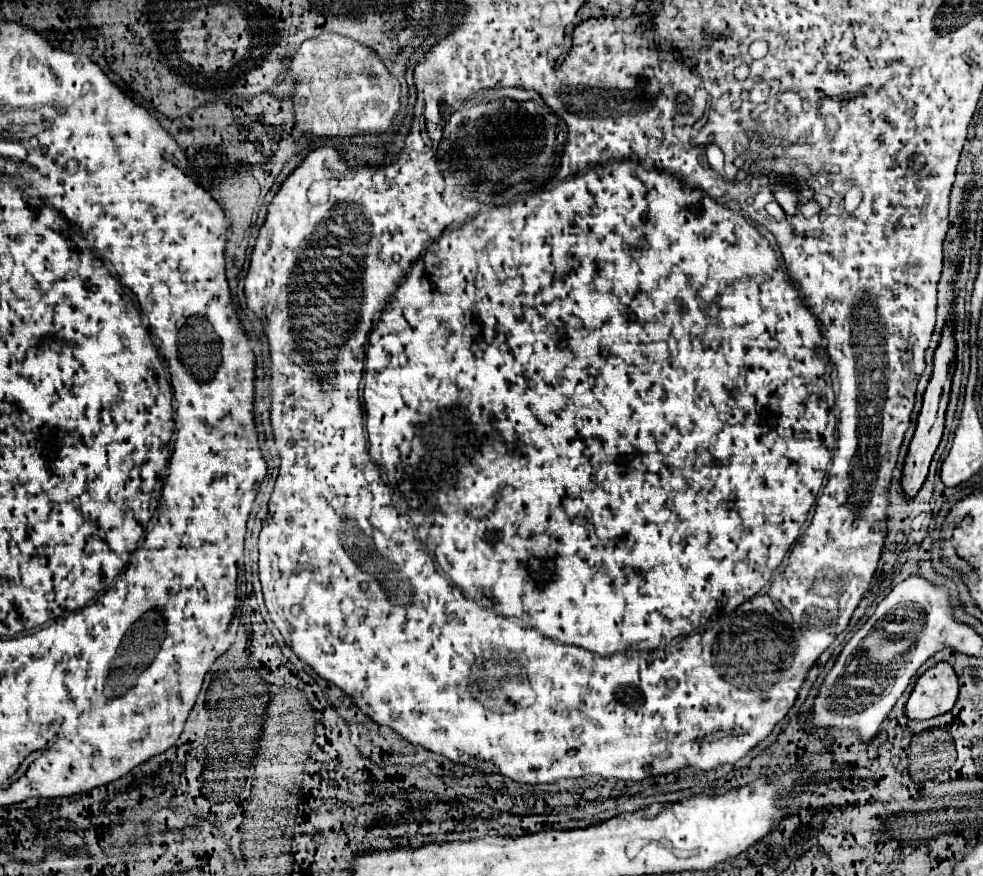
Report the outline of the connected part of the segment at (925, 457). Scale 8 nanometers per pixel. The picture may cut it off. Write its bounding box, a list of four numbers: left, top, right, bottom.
[901,323,955,499]

